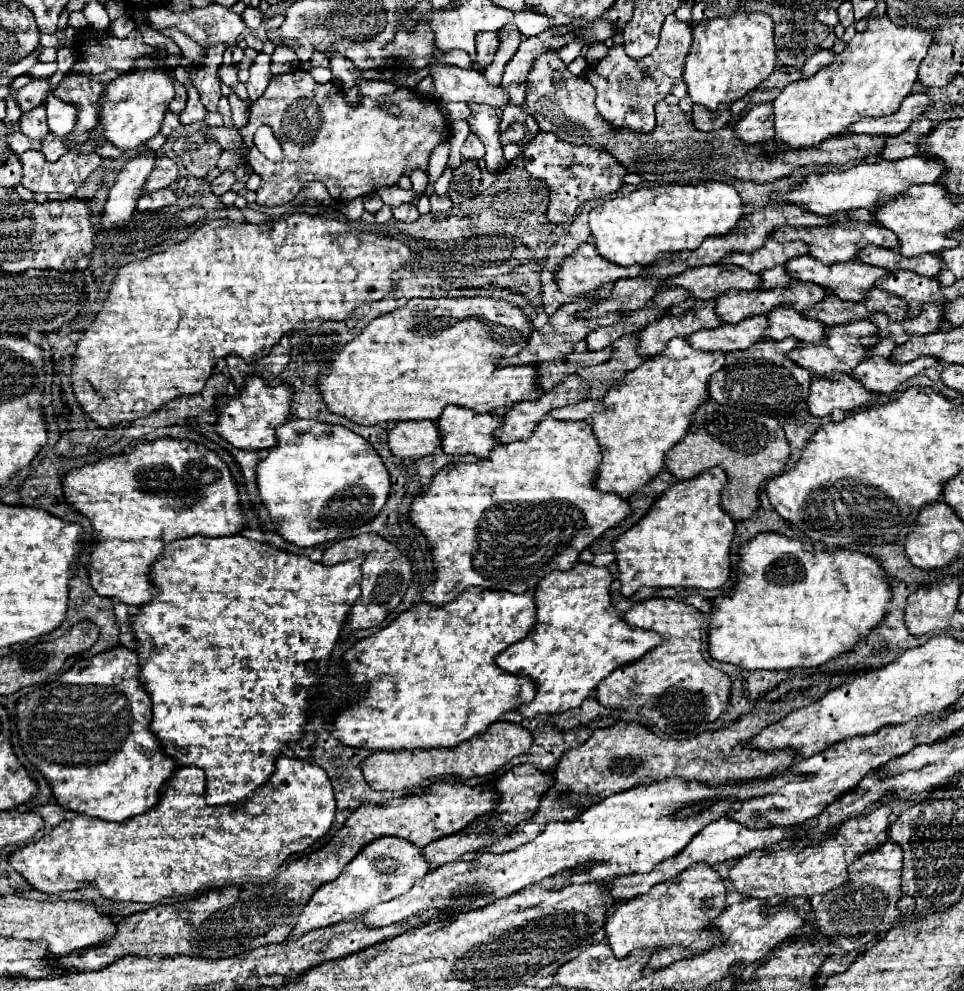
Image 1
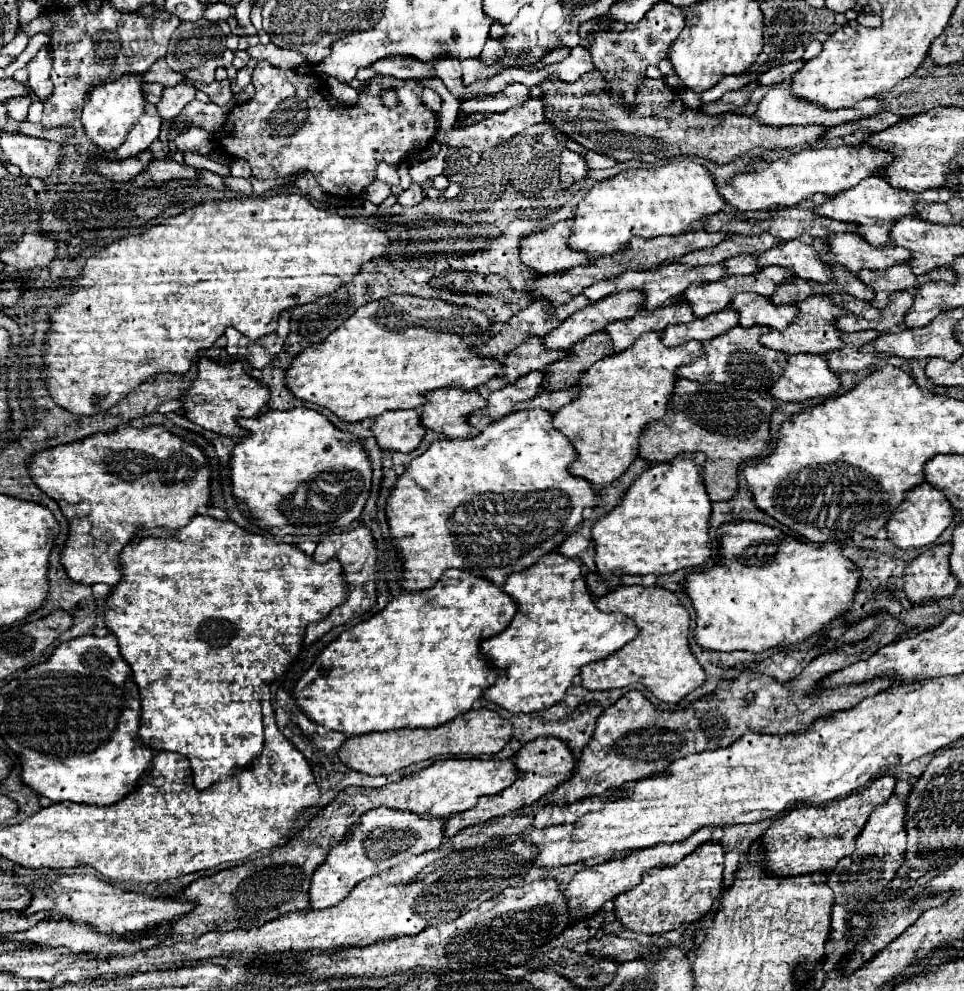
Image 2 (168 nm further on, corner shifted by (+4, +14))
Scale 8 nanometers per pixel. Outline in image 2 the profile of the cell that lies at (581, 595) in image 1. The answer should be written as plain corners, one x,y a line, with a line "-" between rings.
558,552
548,554
548,558
540,558
540,562
536,562
536,566
530,566
528,570
520,570
516,574
510,572
502,586
502,592
516,600
518,612
504,632
480,644
482,656
490,662
492,668
498,670
498,678
488,690
484,690
484,698
514,714
540,712
554,706
564,698
566,688
572,686
582,666
610,656
612,652
634,640
638,634
636,624
630,618
624,618
624,614
606,614
594,606
594,598
590,596
590,590
582,576
582,562
576,558
564,558

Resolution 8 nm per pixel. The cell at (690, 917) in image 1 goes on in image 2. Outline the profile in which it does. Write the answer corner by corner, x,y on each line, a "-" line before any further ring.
704,842
694,852
682,858
682,862
674,866
658,866
642,876
640,884
632,890
622,892
614,910
618,920
634,932
642,934
664,934
670,930
678,930
688,922
700,920
710,908
714,900
722,894
722,872
724,872
724,848
718,842

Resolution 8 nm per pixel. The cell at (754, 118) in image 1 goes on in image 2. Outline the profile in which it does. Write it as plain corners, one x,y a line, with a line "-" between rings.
772,86
770,92
758,104
756,118
762,124
768,124
768,126
792,126
792,124
804,124
804,126
808,126
808,124
818,124
818,126
832,128
832,126
838,126
838,124
846,124
846,122
854,122
854,120
860,120
860,118
866,118
866,116
874,116
874,114
880,112
880,108
882,108
882,102
880,100
866,98
866,100
860,100
852,108
824,110
822,106
812,106
812,102
800,102
800,98
792,98
792,94
790,94
788,88

